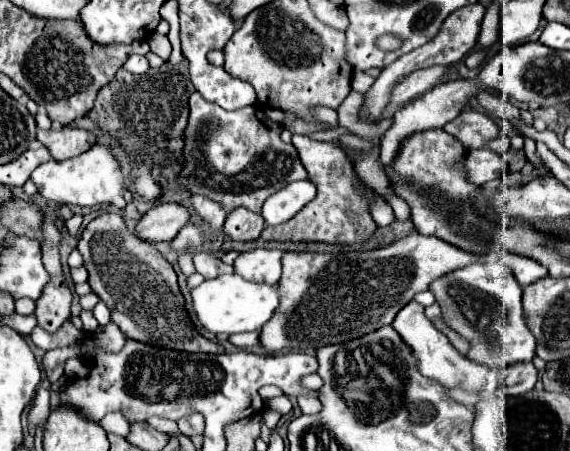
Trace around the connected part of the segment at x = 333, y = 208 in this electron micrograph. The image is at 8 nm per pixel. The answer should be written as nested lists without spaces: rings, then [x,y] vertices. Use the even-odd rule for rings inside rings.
[[[292,135],[292,145],[298,151],[298,157],[308,171],[308,181],[316,185],[316,197],[298,213],[292,217],[286,225],[278,227],[266,227],[260,235],[262,241],[296,241],[296,243],[330,243],[330,245],[352,245],[352,243],[364,243],[372,237],[372,217],[368,213],[370,199],[358,193],[358,175],[354,171],[352,161],[346,157],[346,151],[342,151],[334,143],[324,141],[312,141],[306,135]]]

